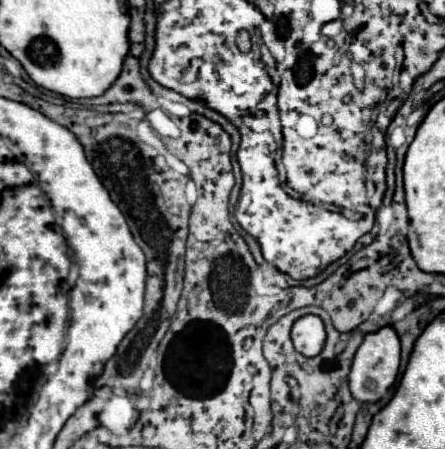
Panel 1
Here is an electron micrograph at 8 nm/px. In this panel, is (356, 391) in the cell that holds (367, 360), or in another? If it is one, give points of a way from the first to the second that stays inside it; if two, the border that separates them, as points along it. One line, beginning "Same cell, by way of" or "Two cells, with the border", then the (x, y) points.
Same cell, by way of (358, 376)

